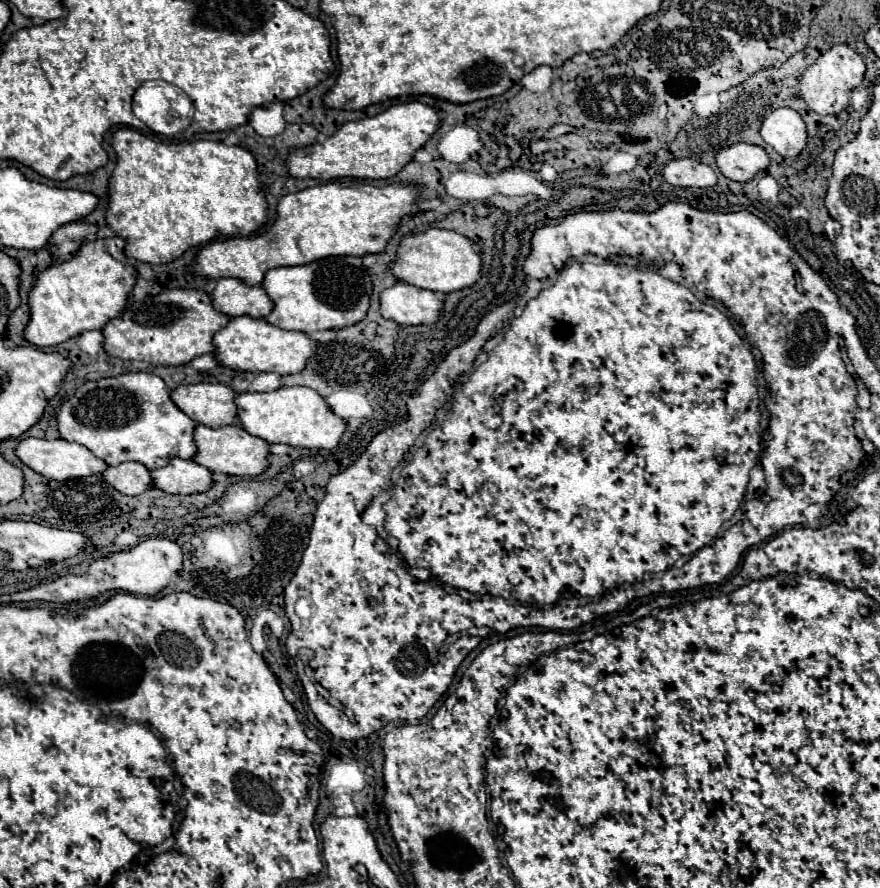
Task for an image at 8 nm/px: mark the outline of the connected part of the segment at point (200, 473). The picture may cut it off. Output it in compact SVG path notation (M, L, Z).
M170 459L168 465L152 469L152 487L170 495L192 495L212 487L212 473L192 459Z

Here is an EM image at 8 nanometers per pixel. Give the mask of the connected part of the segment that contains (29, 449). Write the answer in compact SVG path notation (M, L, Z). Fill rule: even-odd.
M22 439L16 447L16 455L18 459L28 465L32 471L48 477L48 479L56 479L56 481L64 481L64 479L76 479L76 477L88 477L88 475L96 475L102 473L106 469L106 463L100 461L98 457L92 455L92 451L88 451L84 445L78 443L70 443L64 439Z

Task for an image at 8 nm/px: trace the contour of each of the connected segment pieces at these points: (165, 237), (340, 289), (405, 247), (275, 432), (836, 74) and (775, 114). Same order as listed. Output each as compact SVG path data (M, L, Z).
M120 127L112 137L112 149L118 163L108 181L106 223L126 241L126 257L142 263L170 263L190 247L206 245L218 237L246 237L266 221L268 205L260 189L256 161L242 147L228 147L220 141L166 145L148 139L136 129Z
M326 257L300 267L270 269L264 275L262 287L274 303L266 321L274 327L302 333L342 329L360 323L366 317L372 295L370 273L358 257Z
M428 229L424 233L402 237L396 257L388 267L398 281L436 293L450 293L476 283L480 275L480 253L474 251L472 241L460 233Z
M280 387L268 393L242 393L236 397L238 423L250 435L268 443L286 443L306 449L336 449L346 429L344 419L336 417L326 401L310 387Z
M834 45L832 49L828 49L826 53L822 53L814 65L810 65L806 69L806 73L800 79L800 91L804 101L808 103L808 107L812 111L816 111L818 115L836 115L840 111L844 111L850 103L850 93L854 87L858 87L864 79L864 59L852 51L846 45Z
M790 107L774 109L760 127L762 139L784 157L798 157L806 145L806 125Z

